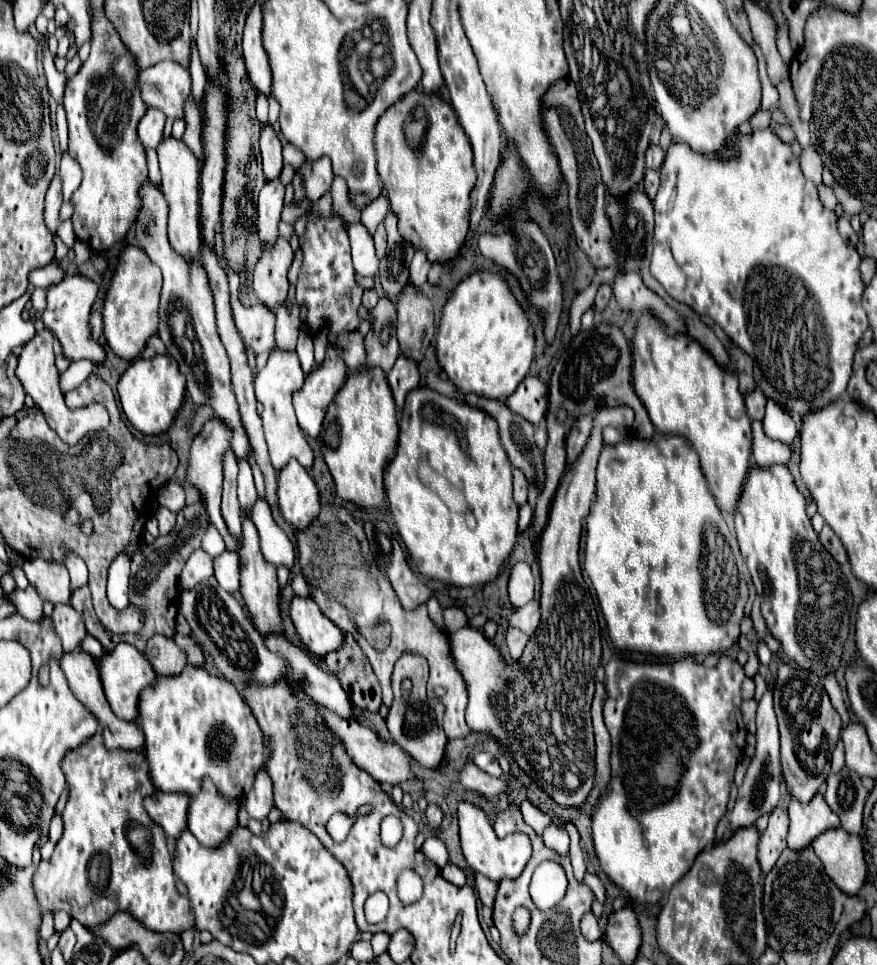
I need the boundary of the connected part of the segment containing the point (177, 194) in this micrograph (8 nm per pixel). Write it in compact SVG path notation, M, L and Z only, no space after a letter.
M165 137L159 147L159 165L161 165L161 191L169 203L169 241L177 253L187 259L197 259L201 255L201 233L199 233L199 159L189 151L189 147L175 139Z

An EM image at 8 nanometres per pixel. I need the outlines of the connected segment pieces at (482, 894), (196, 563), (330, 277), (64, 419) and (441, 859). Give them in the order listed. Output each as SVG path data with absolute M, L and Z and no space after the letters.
M477 875L477 893L479 893L479 899L483 901L483 905L493 907L493 899L495 899L495 893L497 893L497 883L483 877L483 875Z
M195 551L189 561L185 563L185 569L179 577L179 583L183 589L195 587L199 581L209 579L213 575L213 559L205 551Z
M309 213L309 217L311 217L311 221L305 229L305 245L301 247L305 261L303 261L303 267L299 273L299 283L297 283L297 303L299 305L305 303L311 309L311 313L321 313L325 319L325 325L329 325L325 331L313 333L315 361L323 363L327 343L335 345L335 341L343 329L353 331L359 327L357 307L361 305L363 289L355 281L347 227L341 221L341 217L321 219L321 217L315 217L313 213Z
M41 331L37 333L31 343L27 343L19 355L19 365L17 365L17 377L21 379L25 391L33 397L37 407L45 413L47 423L55 433L69 445L75 445L85 433L89 431L101 431L109 425L109 415L107 409L101 405L89 405L87 409L69 409L65 405L65 395L59 389L59 371L55 367L55 353L53 353L53 333L51 331Z
M427 837L427 841L423 843L421 851L423 851L435 865L439 865L439 867L443 867L443 865L447 863L447 849L445 849L445 845L443 845L439 839L435 839L435 837Z

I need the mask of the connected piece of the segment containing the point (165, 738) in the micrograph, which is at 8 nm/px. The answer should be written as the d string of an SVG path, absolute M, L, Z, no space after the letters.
M187 665L181 675L157 677L153 685L143 689L137 711L139 715L135 721L145 735L143 755L149 765L149 777L159 791L185 793L191 797L195 791L199 791L201 779L211 777L227 799L245 799L255 773L263 769L263 755L267 755L267 749L251 707L237 693L237 689L227 683L227 679L213 677L201 667Z

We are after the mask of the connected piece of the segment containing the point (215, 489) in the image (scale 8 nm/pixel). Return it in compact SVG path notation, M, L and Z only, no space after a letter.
M213 417L205 423L205 427L201 429L201 433L195 437L193 445L191 445L191 455L189 455L189 467L187 467L187 483L197 491L197 495L203 499L203 505L209 513L209 521L217 527L217 531L223 535L227 549L229 551L237 551L235 547L235 539L231 539L231 535L227 535L227 527L223 523L221 517L221 491L223 491L223 455L227 451L231 451L231 437L233 431L231 427L221 421L219 417Z

